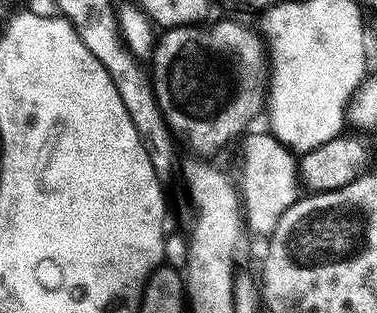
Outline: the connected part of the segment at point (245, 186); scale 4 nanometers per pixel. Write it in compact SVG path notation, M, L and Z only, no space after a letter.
M249 133L242 150L242 182L238 184L244 211L245 225L262 236L269 236L276 229L282 214L300 194L298 162L291 149L278 142L272 133Z

